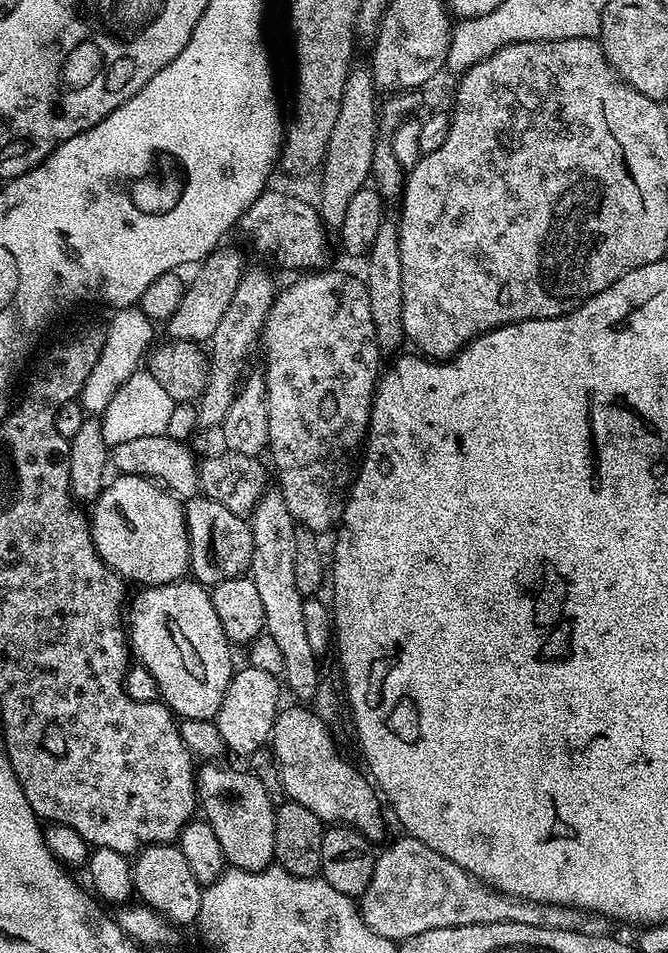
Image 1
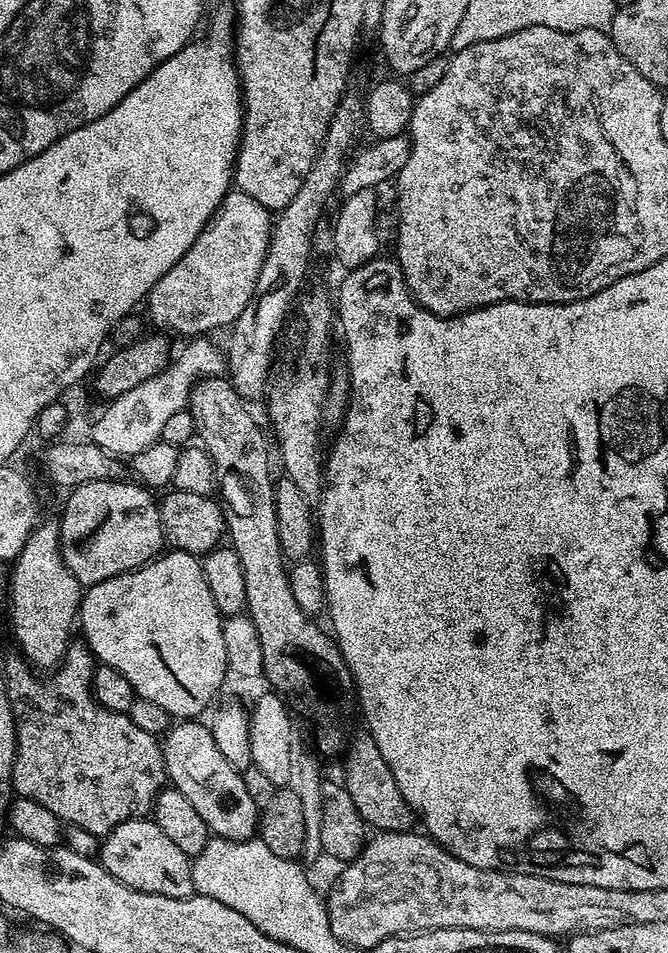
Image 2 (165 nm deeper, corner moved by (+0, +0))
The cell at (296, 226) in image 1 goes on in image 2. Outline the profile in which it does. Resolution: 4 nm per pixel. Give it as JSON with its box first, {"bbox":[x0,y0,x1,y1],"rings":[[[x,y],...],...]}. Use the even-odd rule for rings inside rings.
{"bbox":[146,190,274,338],"rings":[[[229,190],[226,193],[226,195],[224,195],[224,197],[222,198],[222,202],[218,206],[218,210],[212,215],[212,219],[208,221],[208,224],[202,230],[202,234],[198,234],[198,238],[194,238],[194,246],[190,246],[190,250],[186,250],[186,254],[182,254],[182,258],[178,258],[178,262],[174,262],[174,266],[170,266],[170,270],[166,270],[166,274],[162,274],[162,278],[158,278],[158,282],[154,282],[154,286],[152,287],[151,290],[148,291],[146,297],[146,309],[148,308],[148,314],[146,313],[146,316],[147,319],[150,321],[150,324],[151,324],[150,319],[152,319],[152,324],[154,327],[156,327],[153,329],[163,330],[165,333],[168,334],[173,334],[172,332],[177,332],[178,335],[184,336],[183,338],[200,338],[203,337],[205,334],[212,334],[212,331],[214,331],[215,328],[223,328],[224,330],[227,329],[229,326],[231,326],[238,318],[238,316],[242,314],[242,310],[244,310],[246,306],[250,305],[251,299],[254,298],[255,287],[258,286],[258,276],[261,273],[263,260],[266,258],[266,254],[268,250],[268,244],[269,242],[271,242],[271,238],[272,238],[273,221],[274,220],[273,217],[270,215],[269,209],[264,208],[262,206],[262,202],[254,202],[254,198],[250,198],[250,194],[246,194],[245,192],[239,190]]]}

